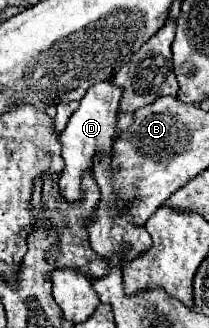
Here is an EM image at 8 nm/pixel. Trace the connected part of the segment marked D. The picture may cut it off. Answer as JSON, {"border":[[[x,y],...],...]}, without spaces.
{"border":[[[110,80],[94,84],[86,92],[86,96],[80,100],[78,110],[72,114],[64,132],[60,134],[62,158],[64,158],[66,166],[60,174],[58,186],[60,186],[60,194],[64,200],[80,200],[82,198],[82,188],[80,188],[82,174],[92,170],[96,152],[108,152],[108,148],[112,146],[112,142],[114,142],[112,132],[116,132],[116,112],[120,106],[120,96],[122,96],[122,90],[118,86],[114,86]]]}

